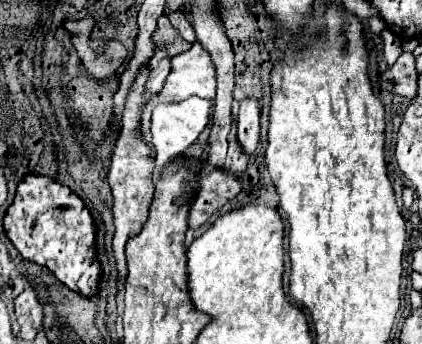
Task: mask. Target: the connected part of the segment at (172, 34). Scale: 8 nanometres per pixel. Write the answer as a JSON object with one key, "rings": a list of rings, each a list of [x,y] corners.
{"rings":[[[163,16],[163,18],[159,20],[157,30],[155,30],[155,34],[153,34],[153,42],[155,42],[157,46],[165,42],[165,44],[167,44],[167,50],[171,50],[169,56],[173,56],[175,50],[185,50],[185,48],[189,48],[189,42],[185,42],[185,40],[181,38],[181,34],[171,26],[171,22],[169,22],[167,16]]]}

